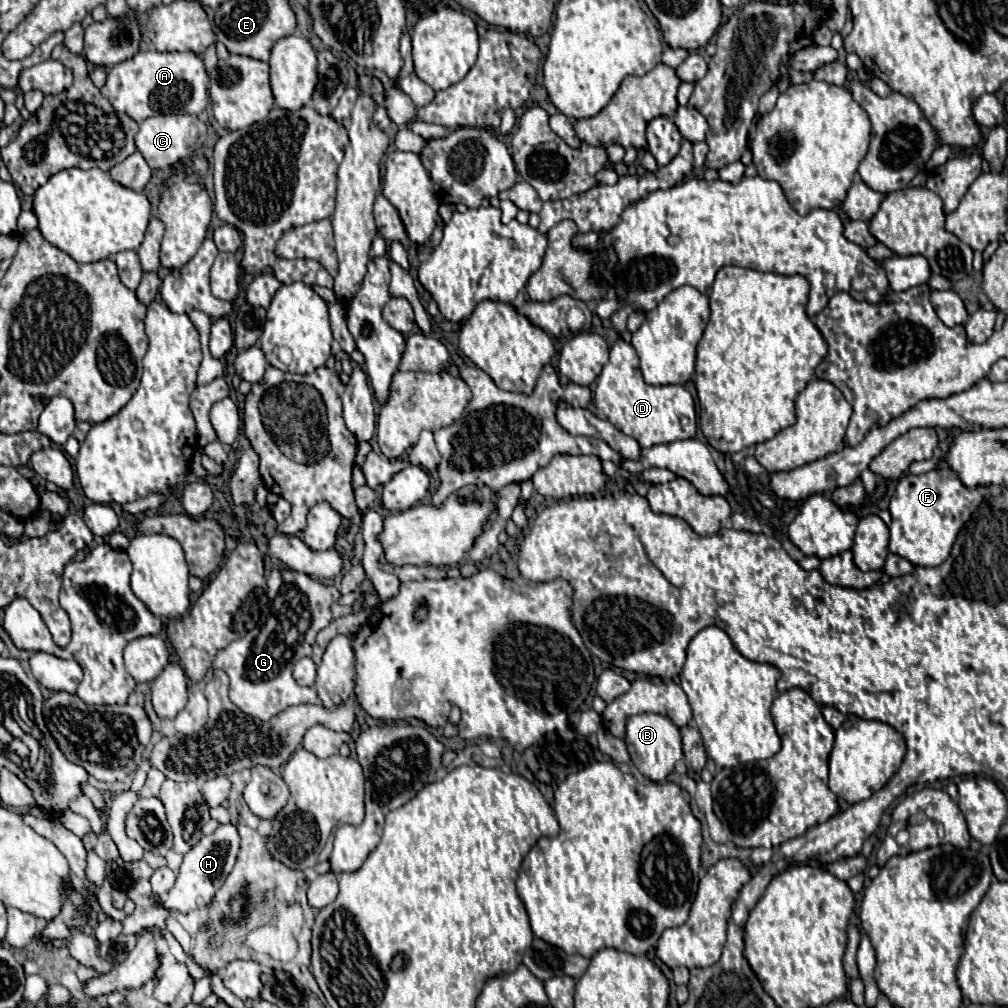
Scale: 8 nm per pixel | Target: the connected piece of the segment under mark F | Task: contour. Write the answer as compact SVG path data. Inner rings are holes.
M943 466L925 474L905 474L899 478L895 494L889 502L891 512L891 540L889 550L907 558L915 566L939 566L949 556L951 546L963 528L963 524L971 518L971 514L979 508L979 504L989 498L989 486L967 488L959 476Z

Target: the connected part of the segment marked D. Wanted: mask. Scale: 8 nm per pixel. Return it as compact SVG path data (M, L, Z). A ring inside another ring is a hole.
M621 338L611 346L609 362L603 366L603 372L599 374L593 402L599 418L615 424L623 434L635 438L643 448L693 438L697 430L695 404L691 394L683 386L645 384L635 348Z

